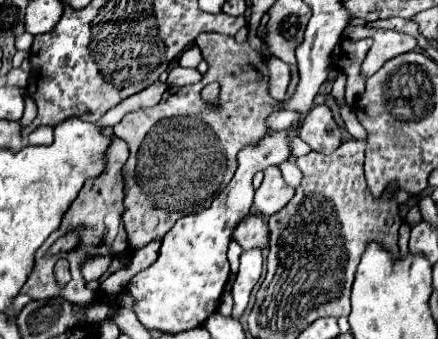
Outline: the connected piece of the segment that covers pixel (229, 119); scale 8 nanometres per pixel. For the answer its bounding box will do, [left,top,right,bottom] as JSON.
[113,32,279,248]

